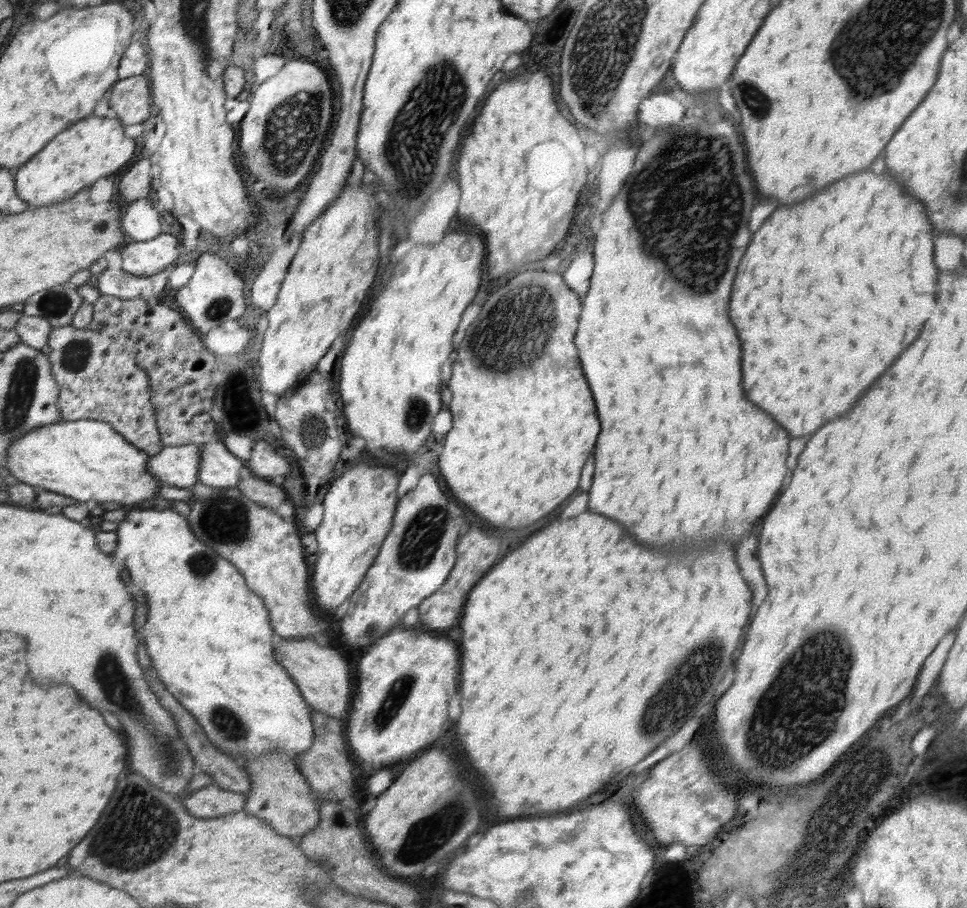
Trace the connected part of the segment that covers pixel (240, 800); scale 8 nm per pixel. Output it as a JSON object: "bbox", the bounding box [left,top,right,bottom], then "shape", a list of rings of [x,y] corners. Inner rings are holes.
{"bbox":[180,784,246,818],"shape":[[[210,784],[192,791],[190,796],[180,804],[184,805],[184,809],[193,817],[218,818],[218,816],[242,811],[246,804],[246,794]]]}

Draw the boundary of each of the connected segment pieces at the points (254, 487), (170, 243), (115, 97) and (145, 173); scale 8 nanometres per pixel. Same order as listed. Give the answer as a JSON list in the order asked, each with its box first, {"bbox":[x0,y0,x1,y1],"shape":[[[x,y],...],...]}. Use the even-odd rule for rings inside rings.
[{"bbox":[237,473,286,511],"shape":[[[251,473],[243,480],[240,480],[237,488],[248,500],[274,511],[278,510],[282,506],[282,502],[286,500],[286,494],[284,494],[284,490],[280,486],[264,482],[264,478]]]},{"bbox":[120,233,179,276],"shape":[[[163,233],[158,238],[142,242],[128,242],[120,248],[121,268],[136,276],[152,276],[162,272],[179,255],[177,236]]]},{"bbox":[109,73,152,125],"shape":[[[145,73],[124,78],[112,90],[109,105],[123,125],[140,124],[151,116],[152,98],[146,77]]]},{"bbox":[119,157,152,204],"shape":[[[145,157],[142,160],[138,160],[122,176],[119,183],[119,191],[122,200],[125,200],[126,204],[130,204],[140,198],[148,198],[146,194],[150,190],[150,182],[152,182],[150,170],[152,170],[152,158]]]}]

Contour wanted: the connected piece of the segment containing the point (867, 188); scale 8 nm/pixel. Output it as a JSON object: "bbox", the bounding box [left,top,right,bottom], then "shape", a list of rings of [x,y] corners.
{"bbox":[728,168,938,437],"shape":[[[868,168],[854,172],[838,179],[838,182],[820,190],[818,194],[810,196],[802,204],[782,206],[774,210],[770,218],[760,226],[760,230],[752,236],[748,252],[744,254],[738,266],[738,274],[734,278],[734,288],[728,304],[730,320],[736,326],[738,338],[742,342],[742,372],[744,372],[742,386],[744,386],[746,398],[756,406],[760,406],[762,410],[766,410],[768,414],[772,414],[774,420],[778,420],[792,434],[792,437],[812,434],[828,420],[848,412],[852,404],[858,400],[858,396],[898,358],[898,354],[908,344],[912,344],[918,338],[924,322],[928,320],[930,316],[928,302],[934,300],[936,274],[938,274],[938,268],[934,263],[934,250],[934,232],[924,203],[902,189],[902,185],[888,170],[884,170],[884,173],[874,173],[871,168]]]}

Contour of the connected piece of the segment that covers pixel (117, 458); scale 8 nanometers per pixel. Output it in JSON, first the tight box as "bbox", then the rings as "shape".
{"bbox":[6,419,163,506],"shape":[[[81,419],[78,421],[64,421],[50,424],[26,433],[9,449],[9,462],[6,468],[10,475],[16,477],[19,483],[42,487],[45,491],[52,491],[66,495],[86,503],[88,500],[101,502],[114,502],[117,506],[122,504],[138,504],[148,499],[156,498],[158,490],[163,484],[148,471],[151,456],[142,451],[140,447],[133,446],[108,422]]]}

